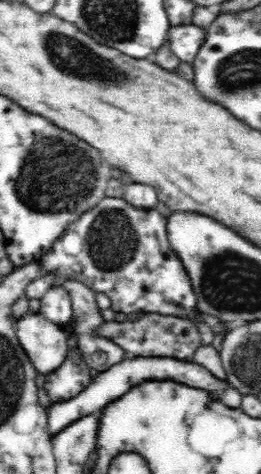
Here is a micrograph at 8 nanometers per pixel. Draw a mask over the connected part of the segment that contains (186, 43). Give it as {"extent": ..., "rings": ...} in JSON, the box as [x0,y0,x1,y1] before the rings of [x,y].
{"extent":[166,23,206,65],"rings":[[[186,23],[169,29],[166,43],[182,62],[193,65],[199,49],[206,39],[205,28]]]}

